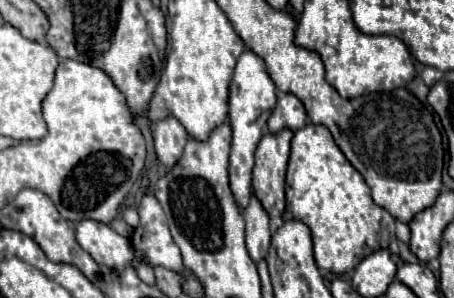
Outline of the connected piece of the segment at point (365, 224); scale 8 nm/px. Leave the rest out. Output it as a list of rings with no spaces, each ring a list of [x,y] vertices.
[[[308,124],[294,132],[286,172],[286,208],[294,220],[310,228],[318,268],[336,274],[354,270],[366,256],[388,248],[396,238],[396,220],[372,200],[360,172],[336,146],[330,130],[320,124]]]

